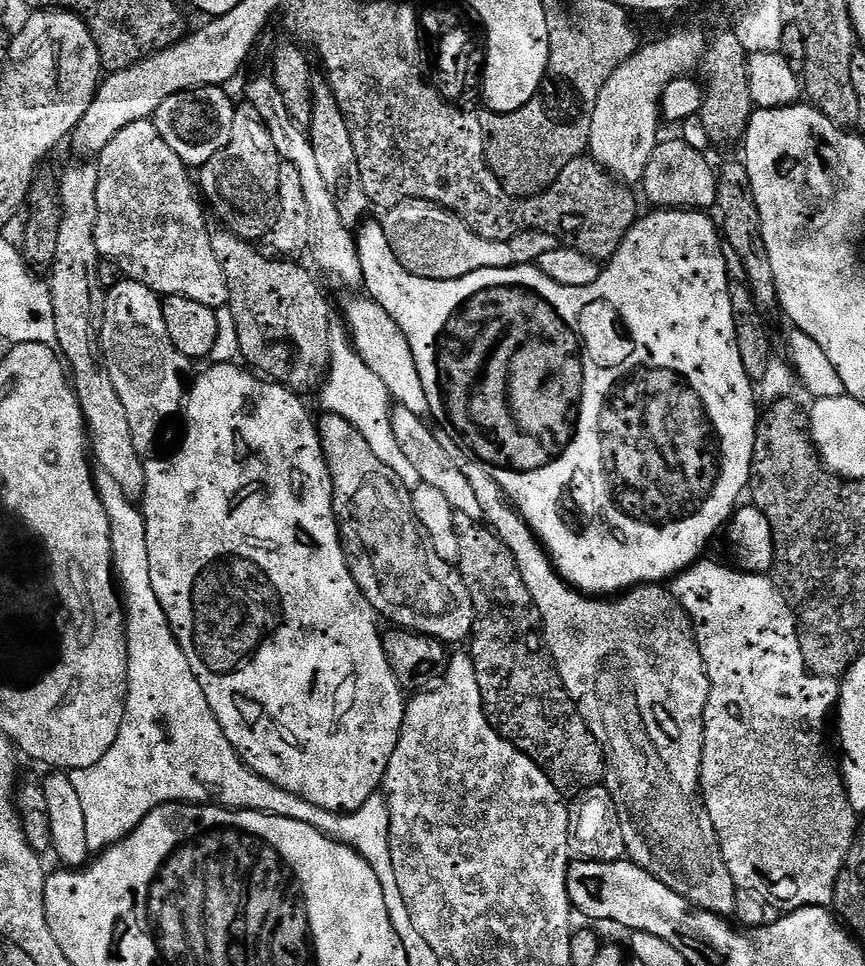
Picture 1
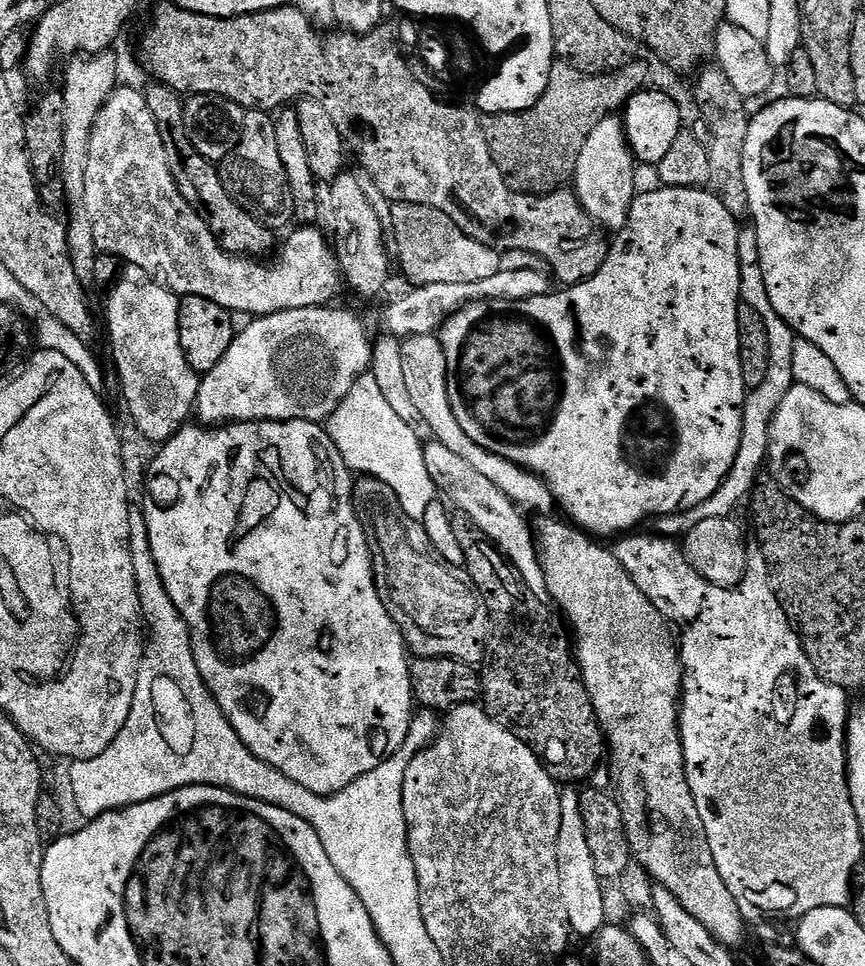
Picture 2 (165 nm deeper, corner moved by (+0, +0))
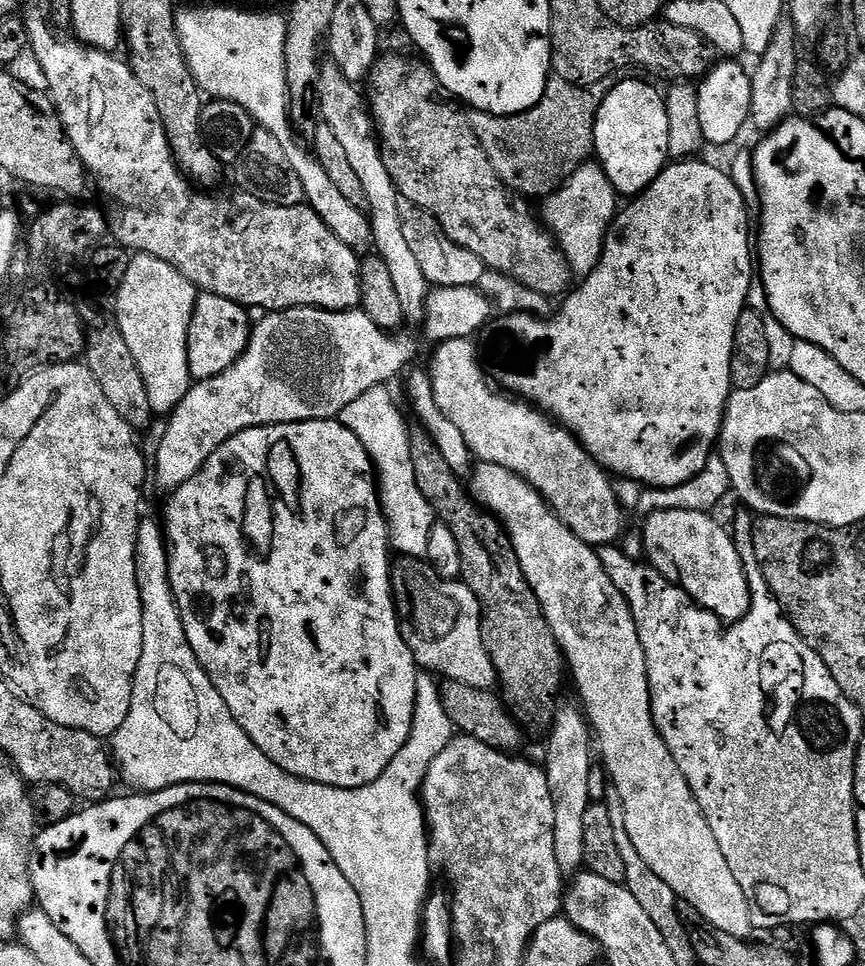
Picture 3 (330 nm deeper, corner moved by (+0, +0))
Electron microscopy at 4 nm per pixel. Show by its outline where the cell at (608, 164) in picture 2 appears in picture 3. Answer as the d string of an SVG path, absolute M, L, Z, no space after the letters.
M586 162L557 192L543 201L544 216L542 223L564 251L568 265L577 277L590 275L598 266L604 253L604 237L608 235L613 220L618 215L618 193L606 178L599 163Z

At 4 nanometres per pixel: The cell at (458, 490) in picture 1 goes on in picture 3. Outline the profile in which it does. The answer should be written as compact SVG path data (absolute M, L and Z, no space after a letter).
M477 463L470 477L470 492L475 503L487 509L504 525L522 566L522 574L544 607L544 617L548 619L548 625L552 627L564 652L571 683L573 680L580 691L579 703L594 733L599 759L600 756L604 759L604 768L616 787L615 799L622 802L626 834L630 834L634 850L638 850L642 862L646 862L646 866L650 866L650 870L654 870L654 874L658 874L658 878L662 878L662 882L674 890L677 901L689 904L695 912L702 914L702 918L706 918L706 922L710 922L710 926L718 926L718 930L726 930L726 934L734 934L736 938L749 939L754 927L752 905L742 886L738 886L734 870L730 870L722 855L718 841L710 830L710 822L706 822L702 806L698 806L690 790L690 782L686 782L682 770L678 770L674 754L670 754L652 720L652 695L642 638L628 600L618 586L614 586L610 574L602 566L599 551L572 533L570 526L566 526L566 522L562 522L562 518L552 511L540 492L530 482L514 474L514 470L506 470L506 466Z

